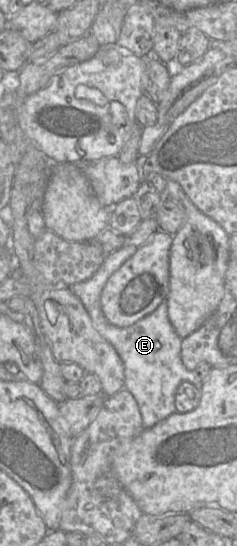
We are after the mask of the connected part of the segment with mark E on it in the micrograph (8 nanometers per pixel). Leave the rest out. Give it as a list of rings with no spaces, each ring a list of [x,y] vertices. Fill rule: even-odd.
[[[133,245],[122,246],[113,251],[106,256],[91,278],[75,283],[69,288],[83,303],[94,328],[115,348],[123,361],[124,388],[134,396],[142,416],[143,427],[147,429],[176,413],[175,393],[182,382],[190,382],[196,386],[201,386],[202,382],[182,362],[182,338],[170,323],[167,302],[162,302],[155,311],[129,327],[112,325],[102,311],[100,297],[104,286],[110,276],[136,253],[137,248]]]

